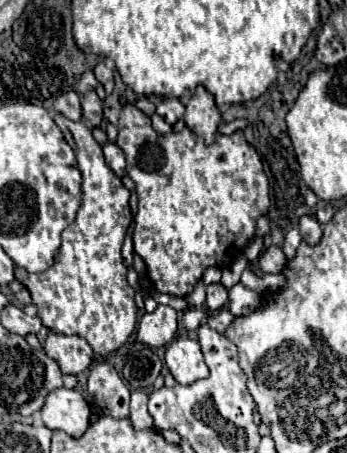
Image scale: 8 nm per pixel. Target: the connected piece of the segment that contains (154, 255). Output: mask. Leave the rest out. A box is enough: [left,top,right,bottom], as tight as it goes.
[116,104,268,298]

